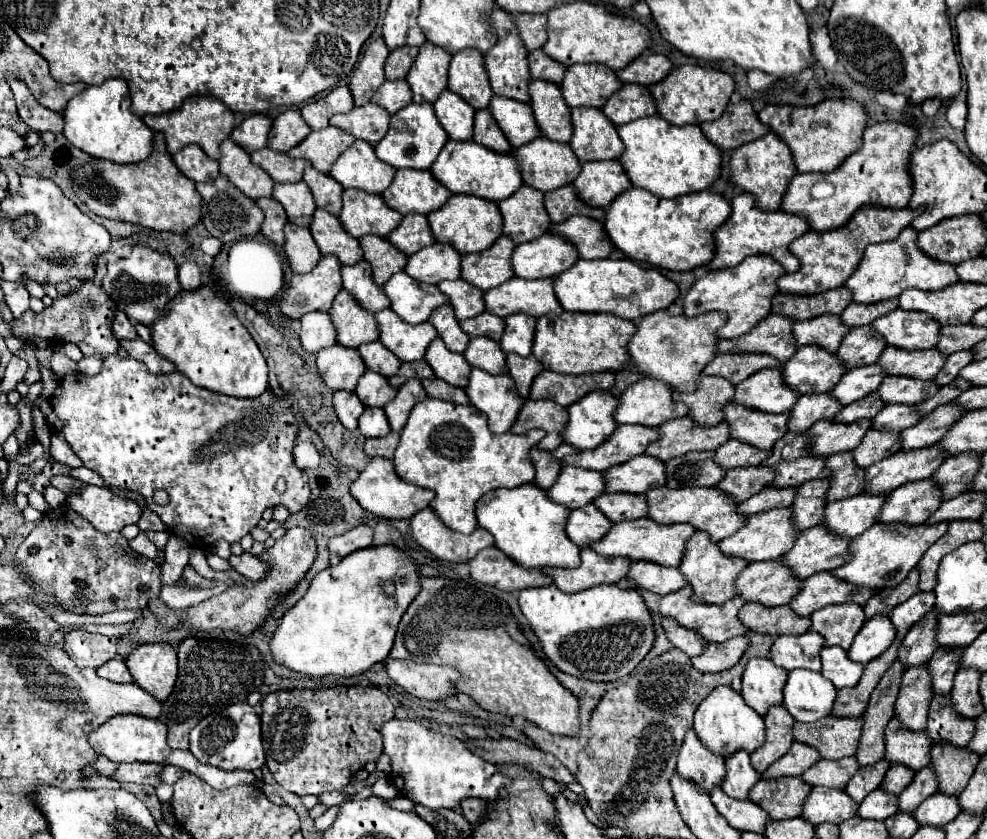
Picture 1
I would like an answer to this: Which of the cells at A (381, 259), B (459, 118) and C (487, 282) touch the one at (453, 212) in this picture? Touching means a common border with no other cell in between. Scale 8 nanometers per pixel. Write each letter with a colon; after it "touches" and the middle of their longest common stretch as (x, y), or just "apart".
A: apart
B: apart
C: touches (484, 249)

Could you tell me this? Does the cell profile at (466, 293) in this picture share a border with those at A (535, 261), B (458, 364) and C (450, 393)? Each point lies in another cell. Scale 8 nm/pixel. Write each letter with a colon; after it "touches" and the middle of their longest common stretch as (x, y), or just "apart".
A: apart
B: apart
C: apart

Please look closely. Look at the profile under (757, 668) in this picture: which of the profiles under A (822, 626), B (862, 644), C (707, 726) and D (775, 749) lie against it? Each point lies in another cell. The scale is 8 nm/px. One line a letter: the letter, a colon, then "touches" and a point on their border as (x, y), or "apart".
A: apart
B: apart
C: touches (750, 706)
D: touches (771, 706)

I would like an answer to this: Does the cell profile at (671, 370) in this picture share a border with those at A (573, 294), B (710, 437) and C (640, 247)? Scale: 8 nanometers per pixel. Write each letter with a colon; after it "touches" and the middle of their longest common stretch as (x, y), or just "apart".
A: touches (650, 313)
B: apart
C: apart

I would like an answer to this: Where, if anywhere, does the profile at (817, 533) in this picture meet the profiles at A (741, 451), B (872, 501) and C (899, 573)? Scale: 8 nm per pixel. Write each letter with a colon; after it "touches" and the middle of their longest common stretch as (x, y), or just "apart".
A: apart
B: touches (833, 532)
C: touches (846, 557)

